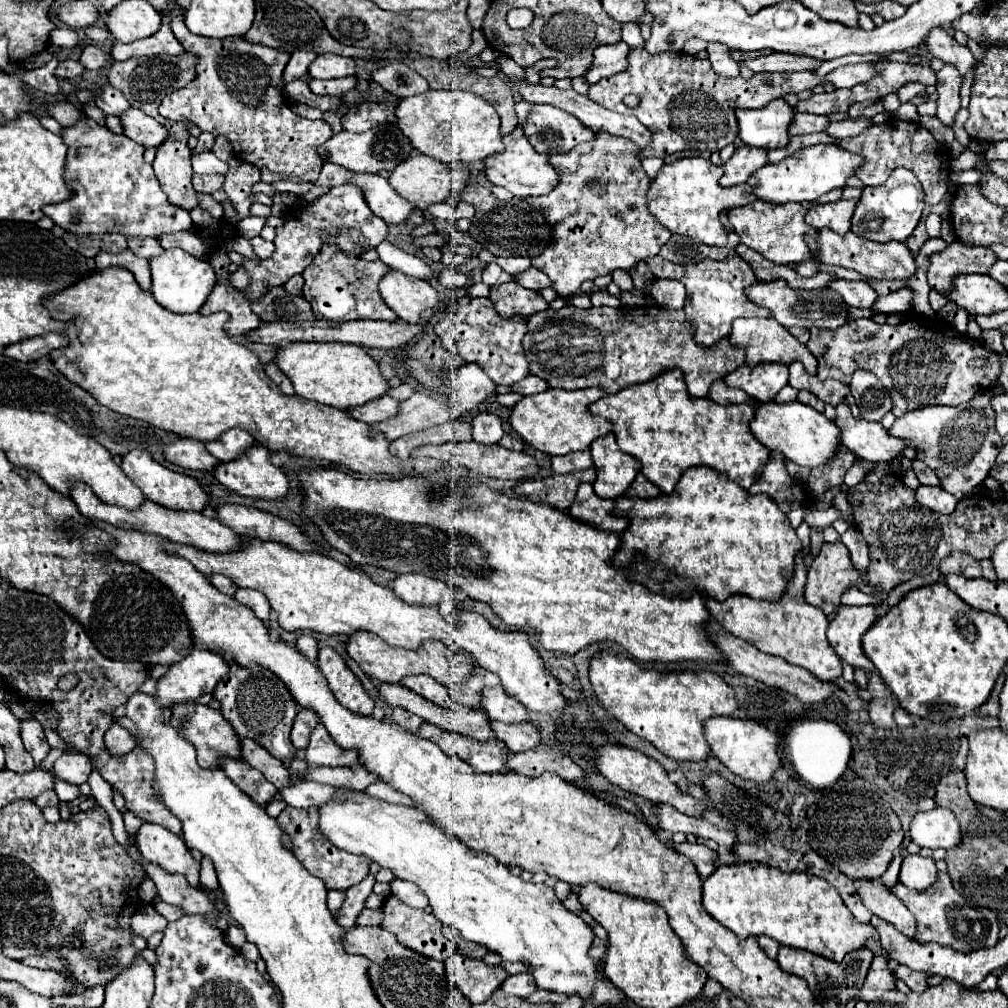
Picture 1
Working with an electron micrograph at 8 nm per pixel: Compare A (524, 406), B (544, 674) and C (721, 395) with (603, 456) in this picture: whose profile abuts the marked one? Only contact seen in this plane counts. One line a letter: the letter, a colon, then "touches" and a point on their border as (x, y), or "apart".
A: touches (598, 437)
B: apart
C: apart

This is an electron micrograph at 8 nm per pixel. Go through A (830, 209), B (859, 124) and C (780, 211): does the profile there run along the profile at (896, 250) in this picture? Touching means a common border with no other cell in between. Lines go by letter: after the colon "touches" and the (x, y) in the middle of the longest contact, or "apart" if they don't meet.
A: touches (834, 231)
B: apart
C: touches (813, 239)

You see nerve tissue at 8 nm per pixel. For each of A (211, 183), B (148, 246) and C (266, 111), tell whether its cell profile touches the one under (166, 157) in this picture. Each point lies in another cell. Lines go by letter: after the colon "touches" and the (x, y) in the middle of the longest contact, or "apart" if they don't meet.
A: touches (192, 185)
B: apart
C: touches (178, 120)

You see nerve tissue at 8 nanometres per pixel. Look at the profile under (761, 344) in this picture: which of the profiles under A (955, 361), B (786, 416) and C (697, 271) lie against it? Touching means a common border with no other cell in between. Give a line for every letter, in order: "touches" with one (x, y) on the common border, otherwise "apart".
A: touches (814, 356)
B: apart
C: touches (746, 317)

